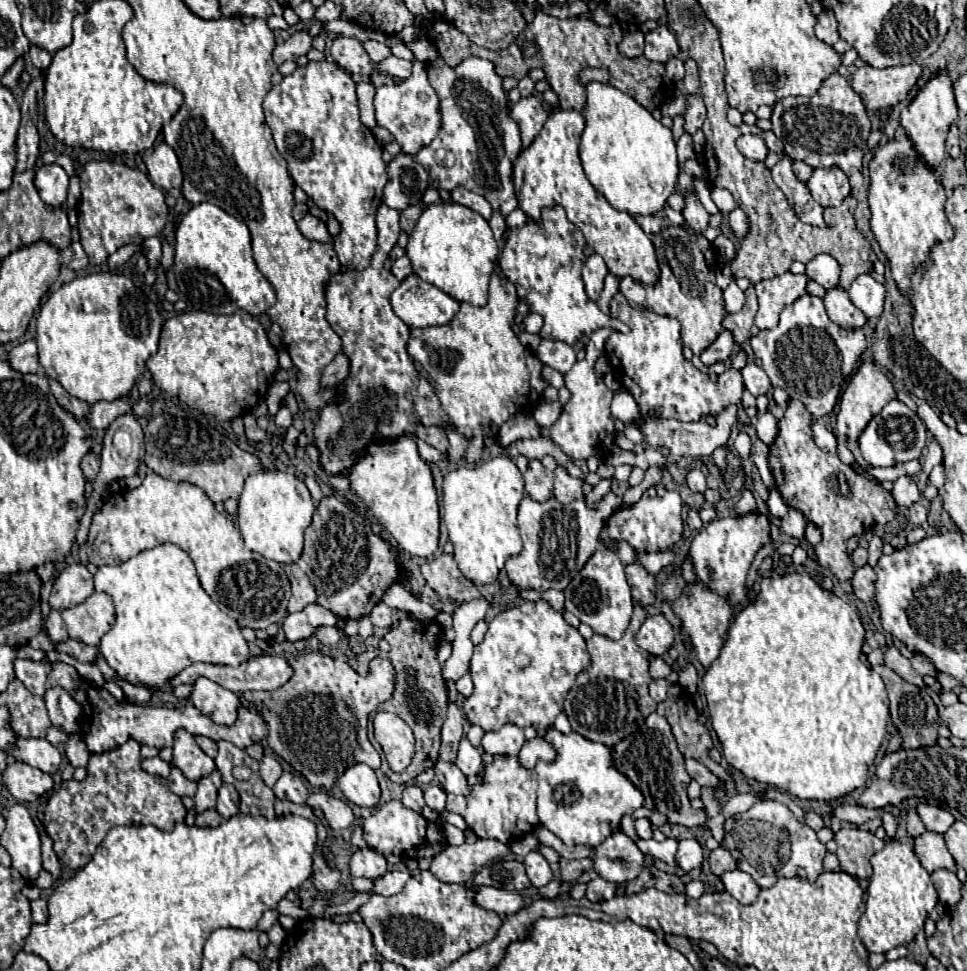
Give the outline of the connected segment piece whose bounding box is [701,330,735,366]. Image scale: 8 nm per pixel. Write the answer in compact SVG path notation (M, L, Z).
M723 330L723 332L717 336L717 340L701 354L701 360L703 360L703 364L707 364L707 366L711 366L711 364L715 364L715 362L721 362L721 360L729 360L733 348L735 348L735 342L733 342L733 338L731 338L731 332Z

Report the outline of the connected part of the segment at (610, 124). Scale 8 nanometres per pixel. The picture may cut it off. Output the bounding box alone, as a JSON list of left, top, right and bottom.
[579,82,679,216]

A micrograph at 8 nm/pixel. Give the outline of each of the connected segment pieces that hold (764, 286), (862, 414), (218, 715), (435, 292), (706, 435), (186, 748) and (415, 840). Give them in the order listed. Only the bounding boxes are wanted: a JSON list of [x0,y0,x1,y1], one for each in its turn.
[[755,272,805,330],[837,362,897,440],[191,678,241,726],[391,274,459,328],[641,404,741,464],[173,730,215,780],[363,802,447,860]]

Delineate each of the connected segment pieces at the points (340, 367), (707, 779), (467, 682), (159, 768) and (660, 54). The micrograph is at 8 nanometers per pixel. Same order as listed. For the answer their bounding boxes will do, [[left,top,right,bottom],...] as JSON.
[[321,352,349,388],[685,758,721,788],[455,674,473,698],[141,756,171,778],[645,26,679,64]]

